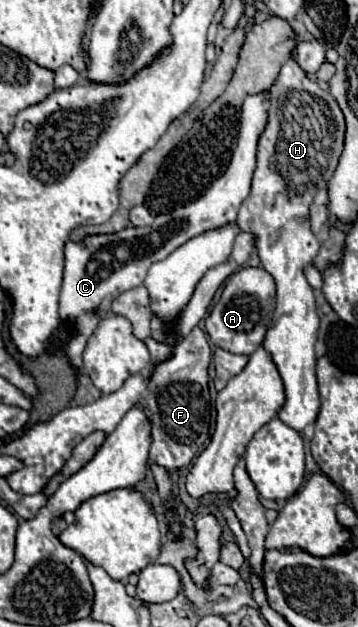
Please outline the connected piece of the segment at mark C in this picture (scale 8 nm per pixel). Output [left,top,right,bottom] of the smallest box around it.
[60,90,270,368]

